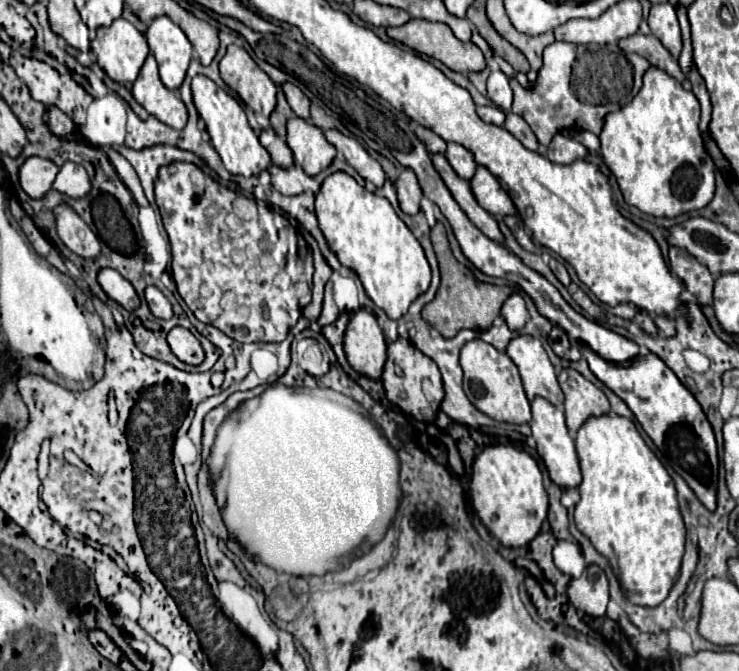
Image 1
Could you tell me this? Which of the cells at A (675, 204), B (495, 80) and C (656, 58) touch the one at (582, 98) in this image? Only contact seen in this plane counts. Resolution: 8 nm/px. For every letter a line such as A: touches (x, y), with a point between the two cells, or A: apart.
A: touches (625, 103)
B: touches (512, 94)
C: touches (634, 52)

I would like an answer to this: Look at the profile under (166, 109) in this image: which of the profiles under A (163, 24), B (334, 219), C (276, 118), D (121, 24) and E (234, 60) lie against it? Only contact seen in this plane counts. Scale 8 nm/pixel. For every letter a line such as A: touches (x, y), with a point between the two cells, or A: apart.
A: touches (159, 74)
B: apart
C: apart
D: touches (139, 71)
E: apart

